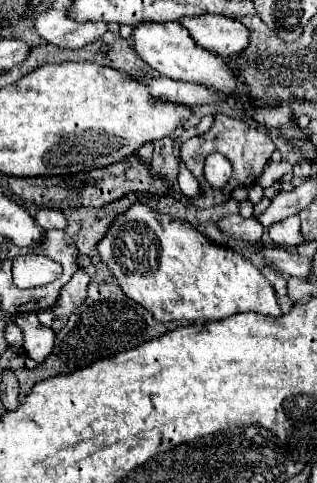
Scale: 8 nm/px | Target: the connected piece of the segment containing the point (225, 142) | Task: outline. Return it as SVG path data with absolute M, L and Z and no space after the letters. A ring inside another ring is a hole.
M216 115L216 121L214 121L214 125L212 125L212 129L208 133L188 139L186 143L182 143L182 149L180 149L184 165L200 181L200 185L204 189L204 197L196 199L194 203L196 205L204 205L204 207L206 205L216 205L216 203L224 203L234 187L246 187L246 189L250 189L252 185L256 185L258 177L264 171L264 165L268 163L268 159L270 159L270 155L274 151L276 151L276 147L274 147L274 141L272 141L272 137L270 137L268 131L254 129L254 127L250 127L250 123L234 119L234 117L228 117L228 115ZM204 153L222 153L232 163L232 175L230 175L230 179L228 179L228 183L224 187L216 189L216 187L212 187L206 181L206 177L202 173Z

